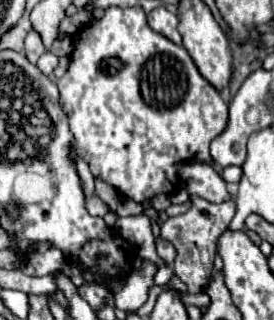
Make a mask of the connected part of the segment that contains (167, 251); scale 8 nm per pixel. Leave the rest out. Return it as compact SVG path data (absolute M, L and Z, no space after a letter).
M157 239L157 255L165 261L165 263L173 263L175 261L175 247L169 241Z

